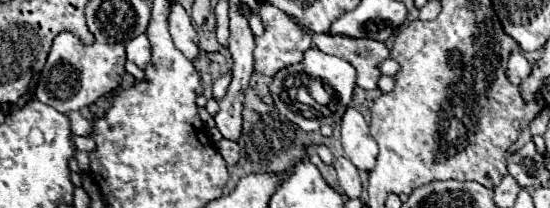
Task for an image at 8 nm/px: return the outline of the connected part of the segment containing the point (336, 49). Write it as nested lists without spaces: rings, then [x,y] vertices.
[[[292,18],[306,34],[312,36],[314,46],[322,52],[348,60],[356,68],[356,84],[364,90],[374,90],[380,78],[380,64],[388,58],[390,50],[384,42],[370,40],[370,38],[344,38],[344,36],[328,36],[328,34],[314,34],[304,28],[296,18]]]

